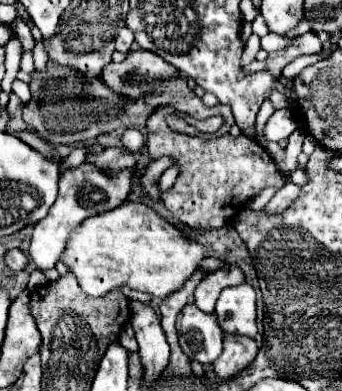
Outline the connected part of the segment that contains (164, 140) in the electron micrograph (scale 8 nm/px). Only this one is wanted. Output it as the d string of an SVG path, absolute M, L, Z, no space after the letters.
M151 115L147 121L147 149L151 159L163 155L177 157L181 175L175 185L161 193L163 205L171 215L189 229L219 229L231 221L241 205L251 201L265 187L283 187L285 177L279 173L269 153L251 137L223 135L213 139L189 137L175 133L167 127L159 115Z

